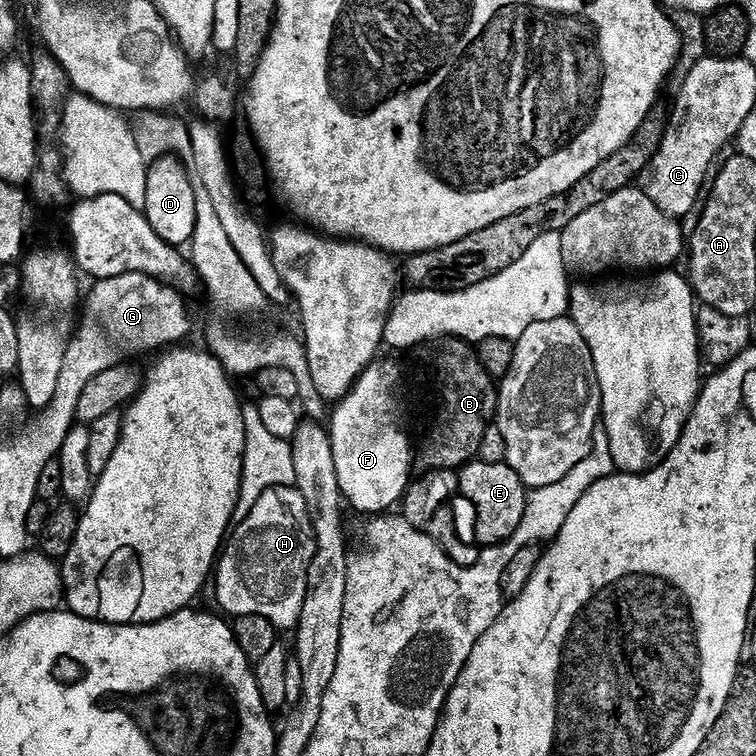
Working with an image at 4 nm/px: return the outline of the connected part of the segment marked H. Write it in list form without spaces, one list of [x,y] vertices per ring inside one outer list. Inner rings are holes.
[[[296,487],[289,488],[272,488],[266,489],[250,514],[246,516],[246,520],[241,525],[233,527],[230,535],[227,537],[226,543],[223,545],[222,551],[217,559],[214,569],[214,584],[216,580],[216,600],[225,608],[223,611],[229,617],[238,616],[261,616],[266,618],[278,630],[295,629],[300,623],[300,615],[302,614],[302,602],[306,602],[306,590],[308,589],[308,571],[310,570],[310,562],[314,558],[314,550],[316,549],[316,535],[312,533],[312,523],[308,517],[306,510],[306,498],[302,498],[302,494]]]

